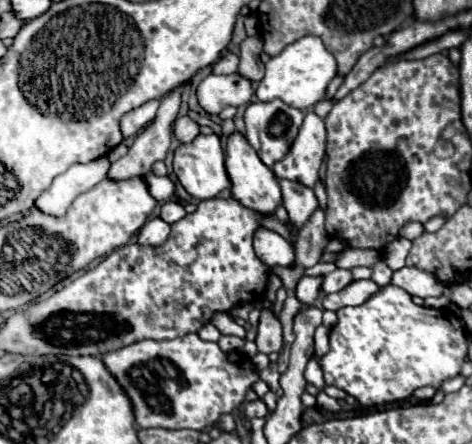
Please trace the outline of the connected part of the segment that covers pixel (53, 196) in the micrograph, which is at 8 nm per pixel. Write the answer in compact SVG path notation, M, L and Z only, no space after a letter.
M101 157L99 161L91 161L87 165L73 165L71 169L55 177L51 187L39 195L35 207L41 213L63 217L77 195L93 189L107 177L109 165L111 163L107 157Z

